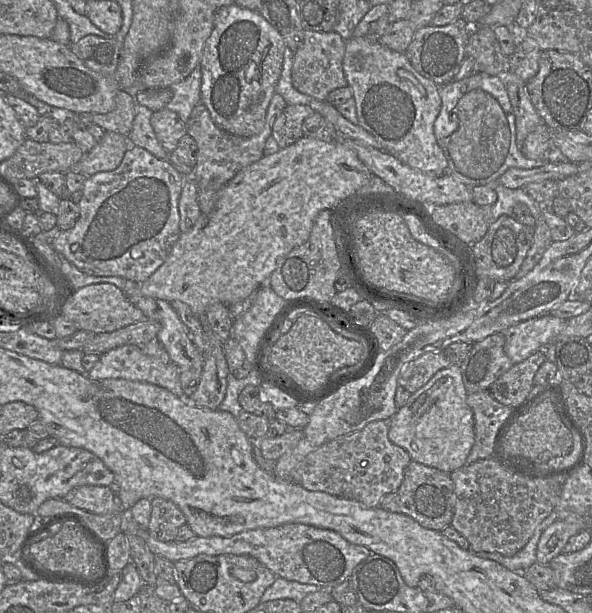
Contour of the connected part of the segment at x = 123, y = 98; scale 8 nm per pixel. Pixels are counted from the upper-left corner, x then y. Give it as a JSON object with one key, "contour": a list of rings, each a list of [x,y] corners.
{"contour":[[[124,90],[118,91],[115,98],[115,109],[106,114],[77,114],[77,115],[89,115],[91,123],[100,126],[105,131],[115,132],[123,136],[128,136],[131,131],[133,120],[135,117],[135,98],[128,94]]]}

